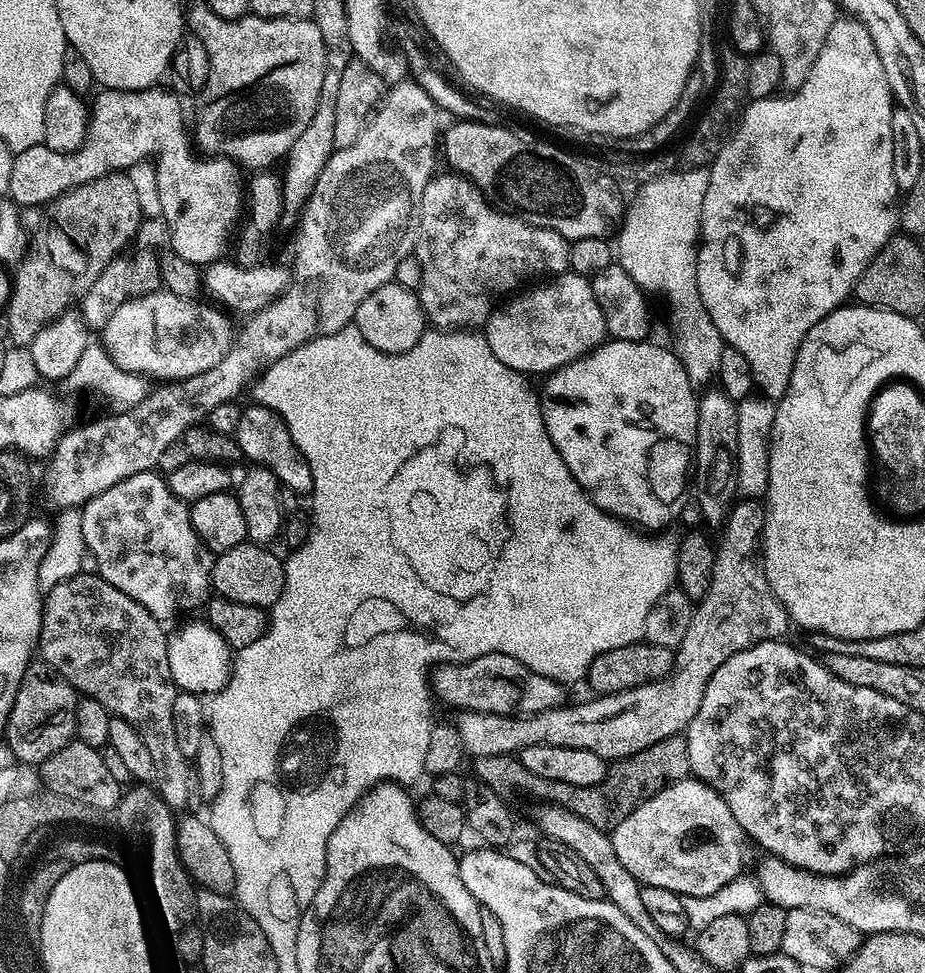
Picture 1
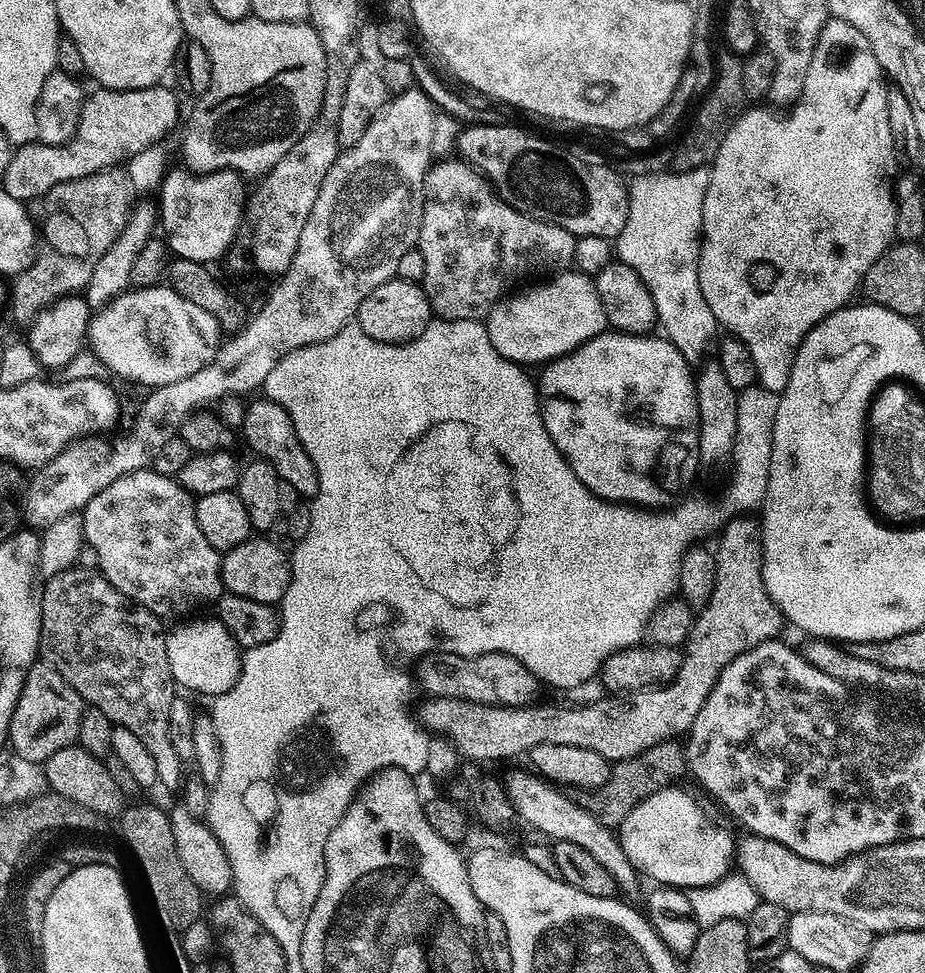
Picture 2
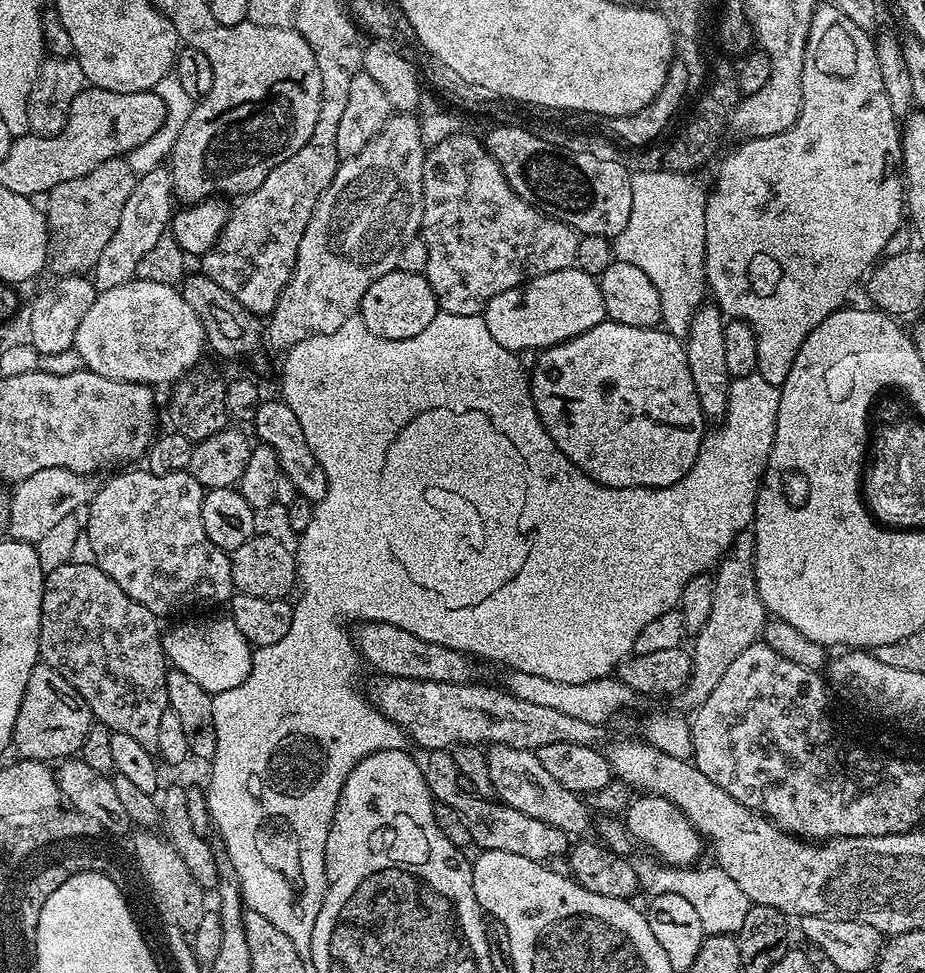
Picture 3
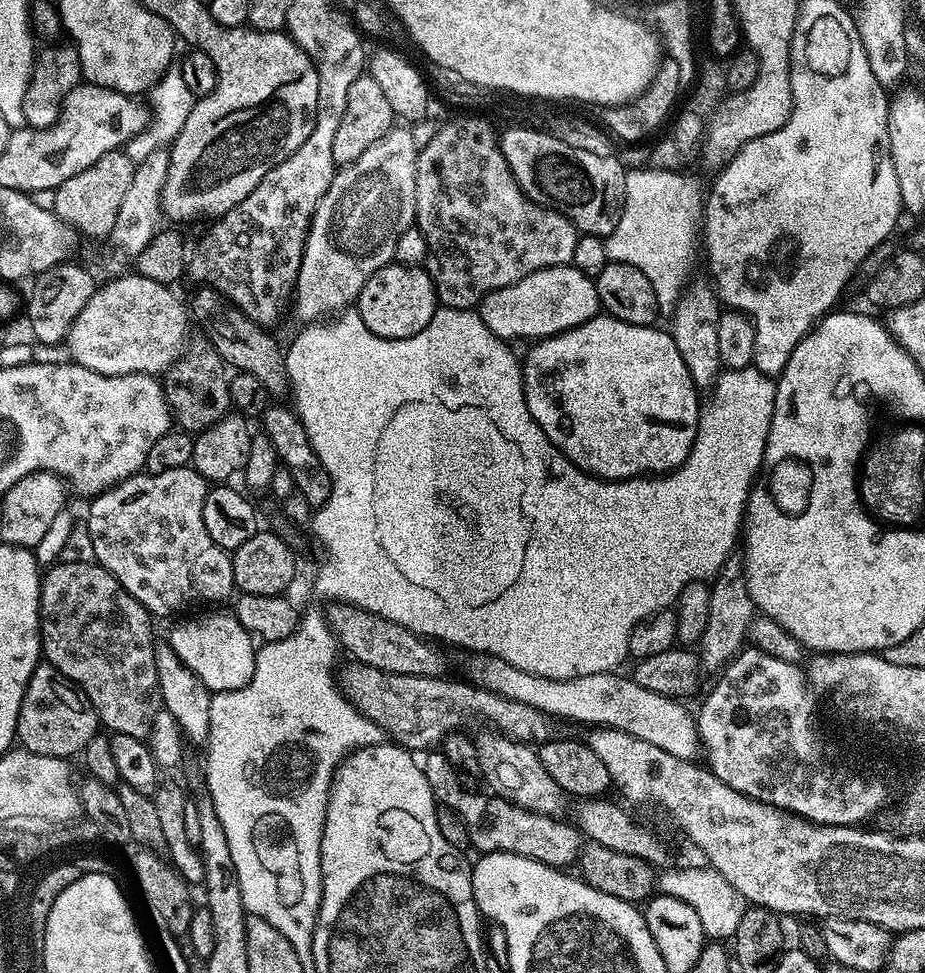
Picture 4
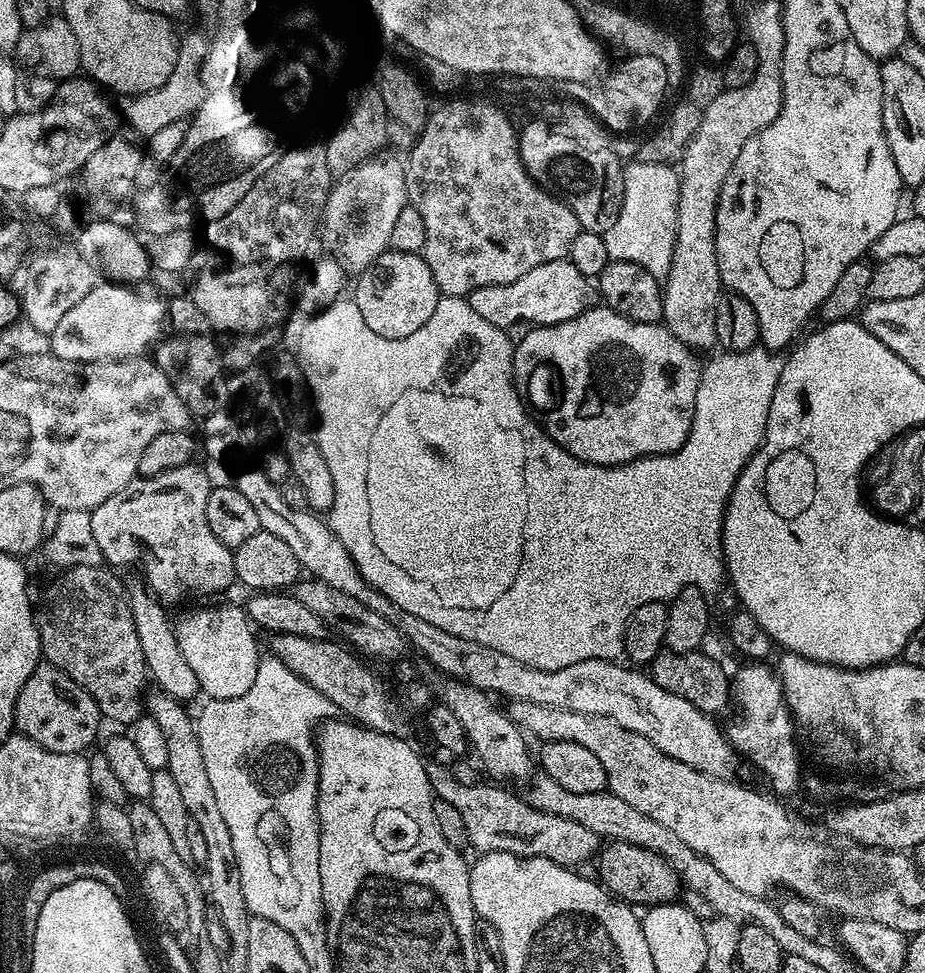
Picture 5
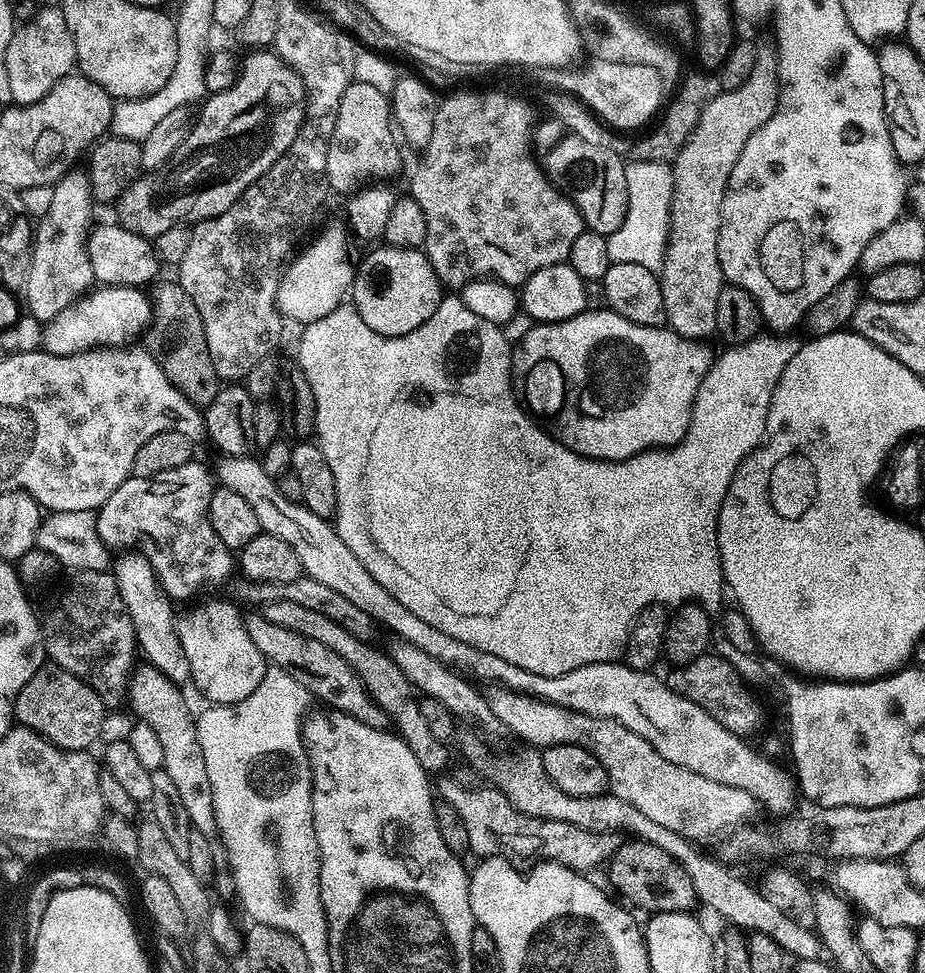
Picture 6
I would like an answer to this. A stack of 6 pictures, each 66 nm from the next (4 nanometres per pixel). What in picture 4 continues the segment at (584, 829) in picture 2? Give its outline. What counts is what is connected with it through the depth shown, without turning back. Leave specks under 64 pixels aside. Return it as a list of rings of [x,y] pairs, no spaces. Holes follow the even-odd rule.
[[[498,730],[488,731],[490,732],[477,735],[475,739],[479,775],[483,778],[485,785],[495,795],[518,805],[519,808],[530,809],[532,812],[544,815],[559,813],[564,793],[542,766],[539,753],[525,741],[511,740]]]

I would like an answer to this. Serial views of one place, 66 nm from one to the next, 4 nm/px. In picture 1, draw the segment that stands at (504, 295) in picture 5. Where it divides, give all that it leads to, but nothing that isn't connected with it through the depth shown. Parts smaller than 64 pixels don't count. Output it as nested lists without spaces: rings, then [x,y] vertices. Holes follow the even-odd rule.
[[[575,274],[567,275],[560,276],[549,284],[540,284],[529,292],[521,291],[493,307],[492,317],[483,325],[482,335],[488,340],[490,350],[494,350],[494,358],[498,358],[498,362],[510,366],[515,372],[551,374],[602,343],[606,336],[604,315],[598,306],[598,298],[594,298],[591,279]]]

